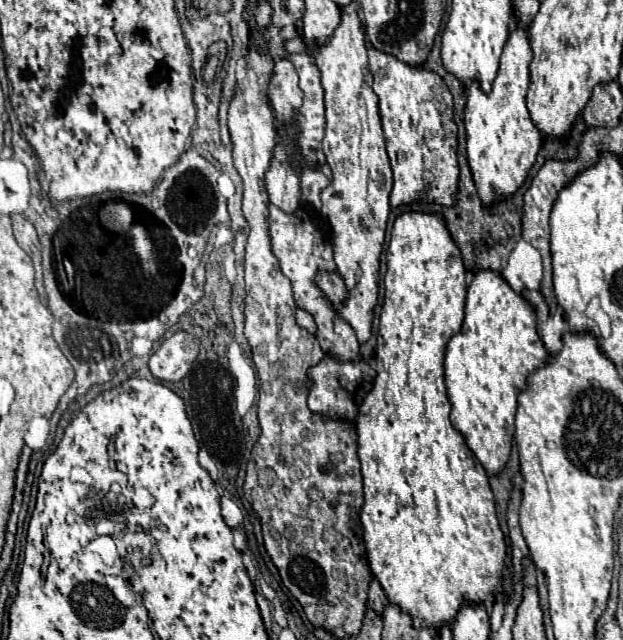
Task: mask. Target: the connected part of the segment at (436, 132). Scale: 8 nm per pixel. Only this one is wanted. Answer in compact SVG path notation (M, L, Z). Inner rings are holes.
M367 42L367 52L369 52L371 74L375 78L373 92L379 98L379 114L387 140L387 154L391 158L391 168L393 168L391 206L395 208L401 204L409 204L413 200L427 200L451 206L457 196L459 170L457 170L457 126L453 120L453 96L447 84L437 72L427 70L423 66L405 64L395 56L373 48L369 42Z

